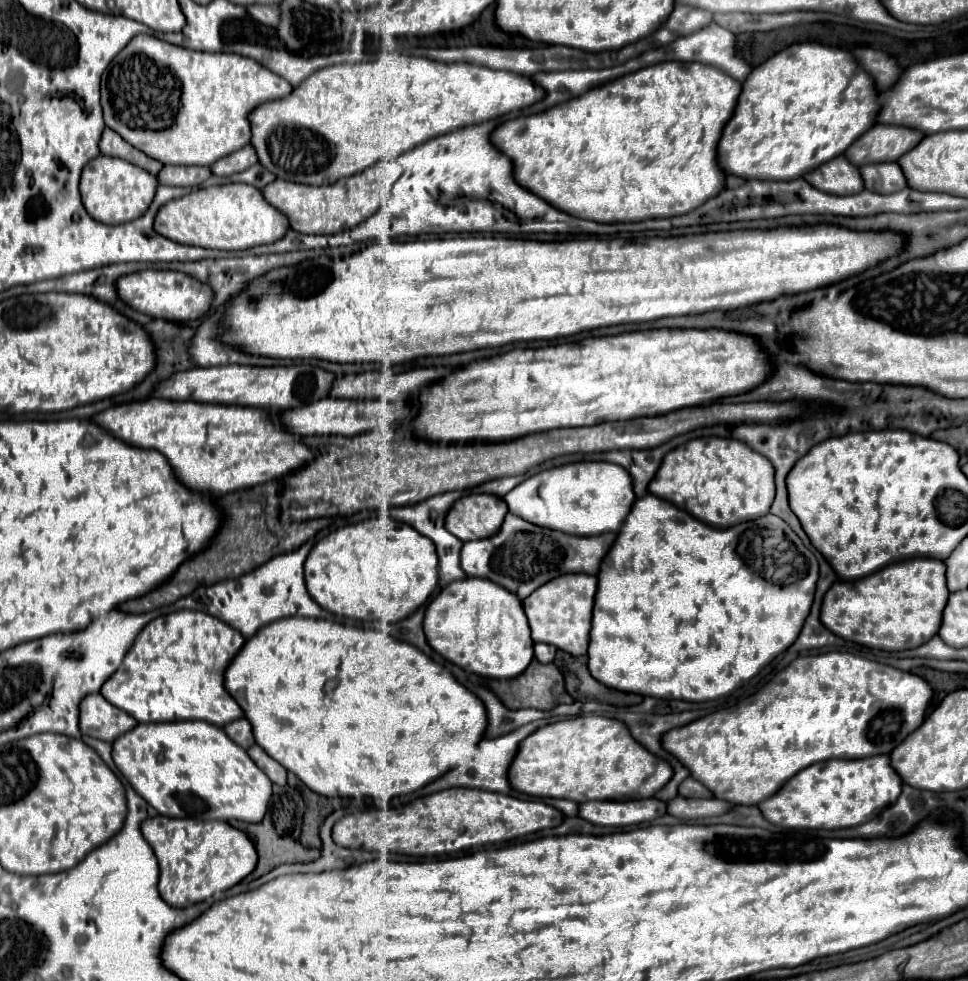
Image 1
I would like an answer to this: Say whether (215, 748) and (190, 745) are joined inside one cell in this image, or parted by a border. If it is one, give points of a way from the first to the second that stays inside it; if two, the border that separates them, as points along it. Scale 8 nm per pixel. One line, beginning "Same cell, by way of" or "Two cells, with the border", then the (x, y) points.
Same cell, by way of (202, 751)

